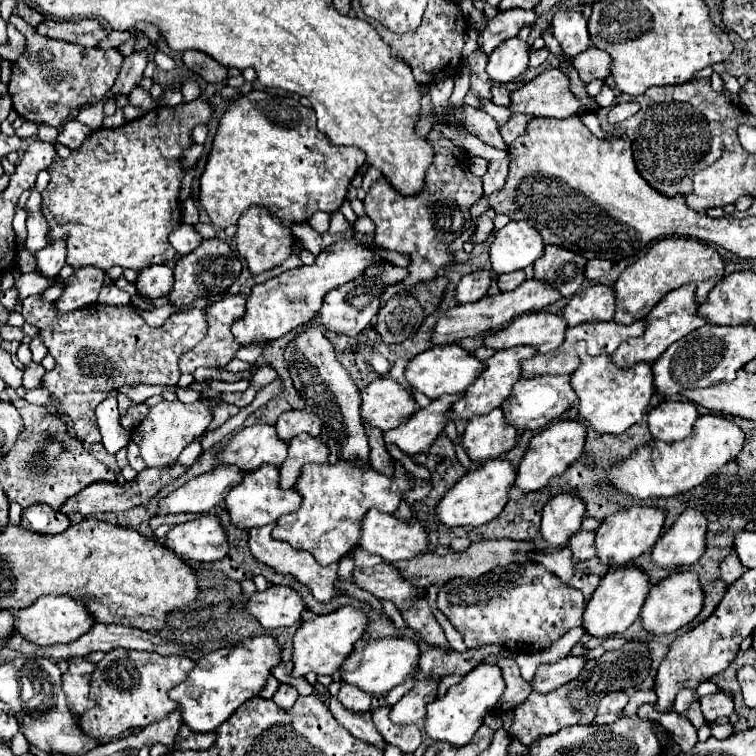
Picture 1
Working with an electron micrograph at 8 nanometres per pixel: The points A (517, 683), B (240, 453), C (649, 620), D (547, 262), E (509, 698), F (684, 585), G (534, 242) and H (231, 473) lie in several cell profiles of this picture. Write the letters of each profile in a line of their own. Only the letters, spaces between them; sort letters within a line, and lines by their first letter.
A E
B
C F
D
G
H

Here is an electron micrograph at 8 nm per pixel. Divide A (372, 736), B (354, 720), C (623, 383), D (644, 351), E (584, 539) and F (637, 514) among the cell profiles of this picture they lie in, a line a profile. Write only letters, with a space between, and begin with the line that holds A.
A B
C
D
E
F

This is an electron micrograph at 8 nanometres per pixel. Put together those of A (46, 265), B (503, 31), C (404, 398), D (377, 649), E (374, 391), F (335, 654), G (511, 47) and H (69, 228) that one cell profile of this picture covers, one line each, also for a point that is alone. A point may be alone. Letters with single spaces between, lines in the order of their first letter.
A
B
C E
D
F
G
H

